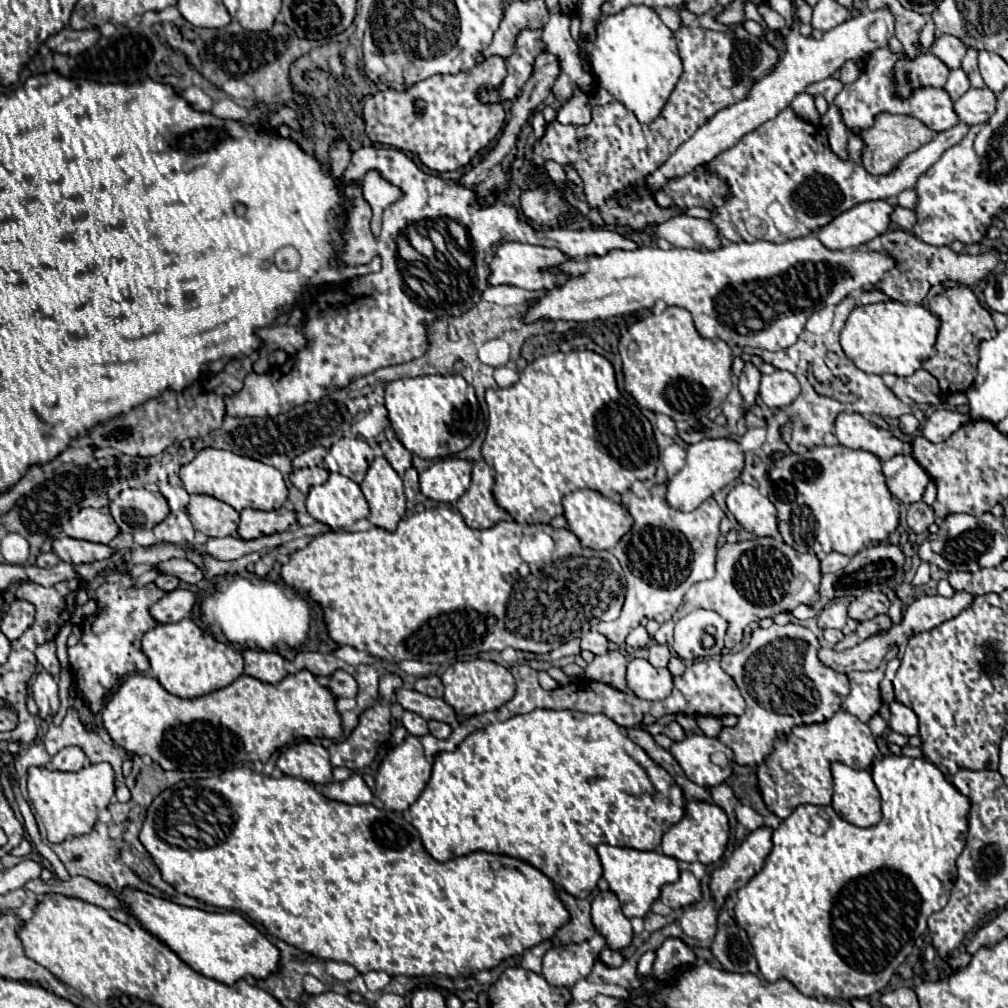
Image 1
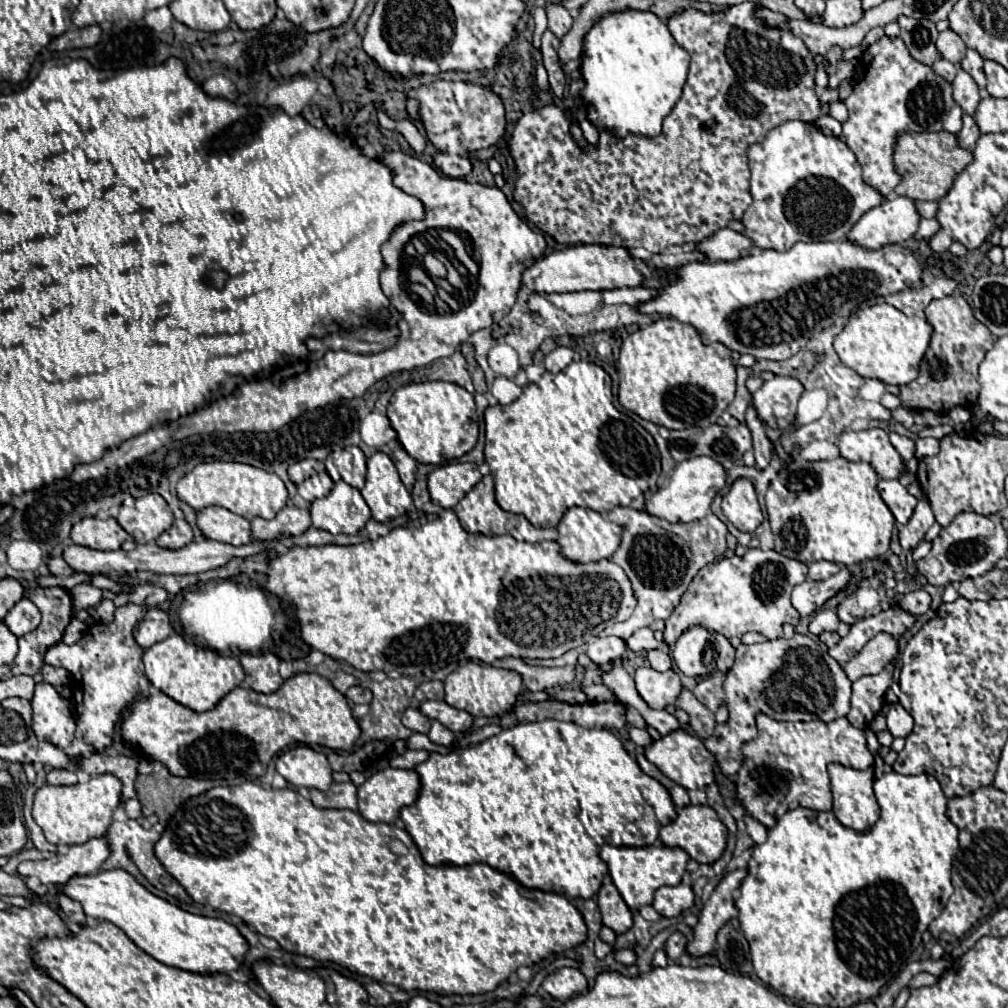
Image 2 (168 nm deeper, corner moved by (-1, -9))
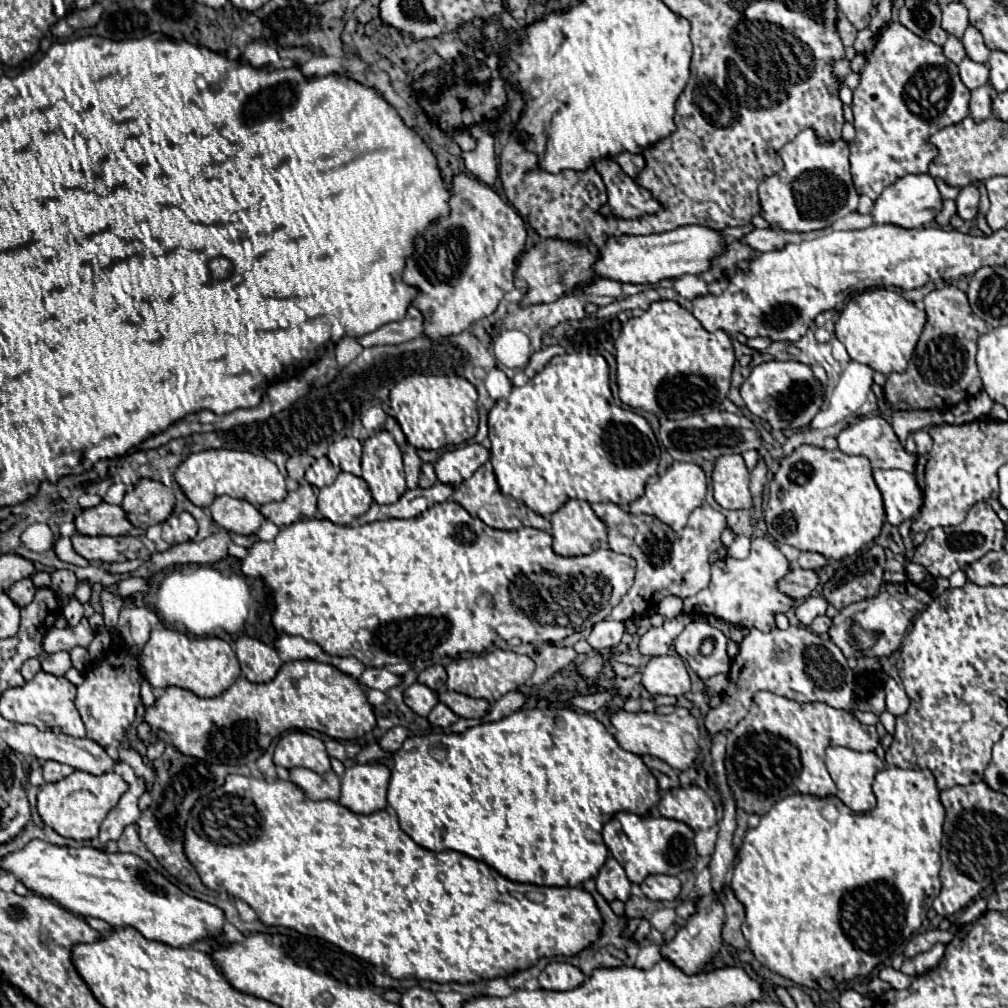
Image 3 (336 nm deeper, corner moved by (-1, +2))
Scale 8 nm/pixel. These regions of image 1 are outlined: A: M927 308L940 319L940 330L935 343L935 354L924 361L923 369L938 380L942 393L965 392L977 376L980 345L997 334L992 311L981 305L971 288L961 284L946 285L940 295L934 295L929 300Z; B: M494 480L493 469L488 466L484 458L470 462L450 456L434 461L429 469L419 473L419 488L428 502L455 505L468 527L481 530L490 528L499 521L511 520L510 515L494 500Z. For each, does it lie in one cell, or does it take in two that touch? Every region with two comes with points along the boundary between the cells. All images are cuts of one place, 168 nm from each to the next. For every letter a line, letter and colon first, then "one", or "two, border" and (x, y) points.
A: one
B: two, border (471, 462), (468, 487), (454, 504)

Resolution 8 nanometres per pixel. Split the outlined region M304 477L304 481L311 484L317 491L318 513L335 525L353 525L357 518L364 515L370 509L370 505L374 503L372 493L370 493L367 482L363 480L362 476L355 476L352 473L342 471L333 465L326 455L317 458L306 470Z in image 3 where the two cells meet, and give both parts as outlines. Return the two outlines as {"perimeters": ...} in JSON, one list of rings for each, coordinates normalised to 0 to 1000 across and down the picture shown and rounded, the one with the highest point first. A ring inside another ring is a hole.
{"perimeters":[[[[322,451],[319,454],[314,454],[307,465],[304,466],[302,477],[309,480],[313,486],[319,485],[322,482],[329,481],[338,466],[330,461]]],[[[337,467],[329,481],[314,485],[315,509],[332,521],[347,522],[371,499],[359,472]]]]}

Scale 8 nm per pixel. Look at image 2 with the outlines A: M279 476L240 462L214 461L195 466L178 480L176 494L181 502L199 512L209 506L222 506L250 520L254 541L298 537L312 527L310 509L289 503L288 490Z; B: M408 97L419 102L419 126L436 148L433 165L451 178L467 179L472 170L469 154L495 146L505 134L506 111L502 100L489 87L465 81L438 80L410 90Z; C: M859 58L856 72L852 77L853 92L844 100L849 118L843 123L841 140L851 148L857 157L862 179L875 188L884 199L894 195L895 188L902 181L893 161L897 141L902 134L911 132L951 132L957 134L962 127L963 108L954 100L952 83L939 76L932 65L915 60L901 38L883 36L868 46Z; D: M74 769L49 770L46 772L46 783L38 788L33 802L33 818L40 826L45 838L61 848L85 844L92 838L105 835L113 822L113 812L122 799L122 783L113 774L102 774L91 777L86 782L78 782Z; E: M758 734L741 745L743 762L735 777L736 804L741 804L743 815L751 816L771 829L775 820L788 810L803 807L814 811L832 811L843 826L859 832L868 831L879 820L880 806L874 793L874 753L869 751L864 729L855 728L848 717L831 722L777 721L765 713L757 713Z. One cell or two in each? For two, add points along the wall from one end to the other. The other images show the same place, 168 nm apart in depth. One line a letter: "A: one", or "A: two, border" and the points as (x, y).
A: two, border (289, 503), (286, 503), (271, 518), (255, 516), (250, 521)
B: one
C: one
D: two, border (46, 783), (62, 784), (78, 783)
E: two, border (872, 767), (857, 769), (838, 762), (831, 762), (826, 767), (832, 797), (832, 810)

